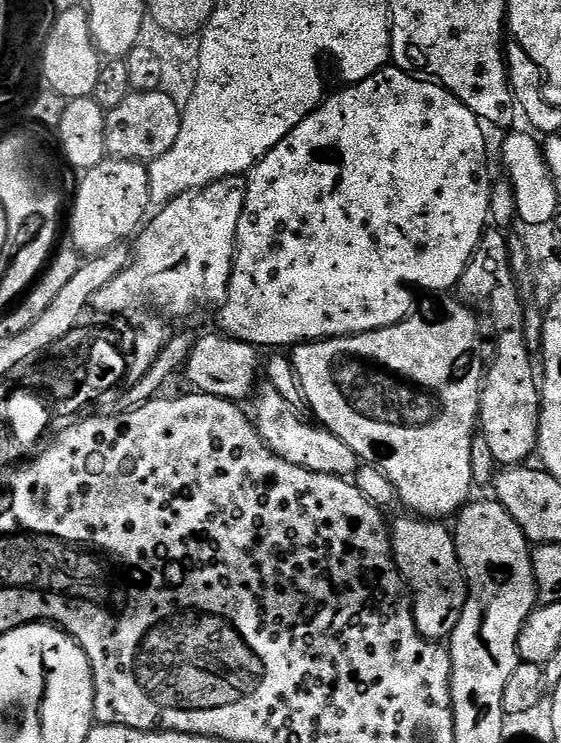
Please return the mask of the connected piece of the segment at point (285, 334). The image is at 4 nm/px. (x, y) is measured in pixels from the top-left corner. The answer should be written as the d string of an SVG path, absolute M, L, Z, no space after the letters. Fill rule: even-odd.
M385 66L380 71L375 72L370 78L358 80L349 83L349 85L349 88L342 89L337 96L329 95L321 103L320 107L313 110L302 122L298 122L298 126L291 128L286 134L286 138L282 138L282 142L278 142L278 146L271 148L254 165L252 171L247 173L243 210L239 216L238 230L236 231L236 254L233 260L231 280L228 283L226 299L224 299L223 304L220 306L220 311L222 311L222 327L220 328L225 335L248 344L253 344L257 348L264 348L264 346L286 346L286 348L290 348L297 343L326 340L330 336L353 336L359 332L373 332L379 328L394 326L398 322L402 322L406 315L406 309L404 309L404 284L408 288L421 288L422 291L428 292L424 294L444 294L449 290L455 289L459 285L462 274L470 262L470 258L476 253L478 242L483 238L486 229L489 227L490 213L488 207L492 201L492 185L494 180L493 177L488 177L488 144L484 141L484 130L486 128L481 119L475 116L463 104L460 97L455 96L452 92L448 92L441 84L437 84L431 78L421 78L419 75L404 72L395 66Z

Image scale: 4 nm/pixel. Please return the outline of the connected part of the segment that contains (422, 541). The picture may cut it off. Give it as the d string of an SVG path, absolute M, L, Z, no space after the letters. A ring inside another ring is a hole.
M404 514L390 528L390 551L401 581L410 593L416 628L433 642L444 642L451 637L458 618L462 618L466 595L464 575L456 557L456 541L453 533L440 524L443 523L432 518Z

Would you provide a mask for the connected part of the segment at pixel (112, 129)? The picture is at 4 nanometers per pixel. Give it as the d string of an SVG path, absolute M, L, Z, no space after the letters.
M129 92L119 106L107 112L105 118L105 150L118 160L151 162L162 158L174 142L178 142L182 108L168 94L158 92Z

